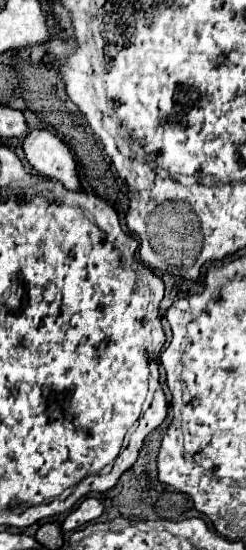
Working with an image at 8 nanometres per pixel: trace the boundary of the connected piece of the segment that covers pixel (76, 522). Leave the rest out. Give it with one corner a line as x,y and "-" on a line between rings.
83,499
63,521
63,531
75,531
101,517
103,503
99,499

